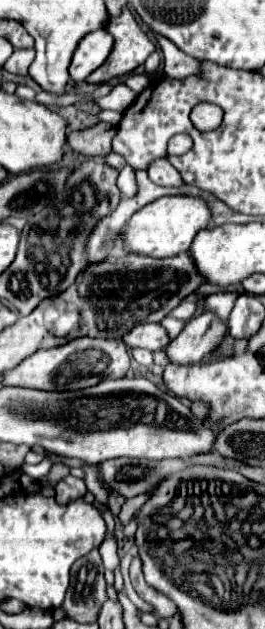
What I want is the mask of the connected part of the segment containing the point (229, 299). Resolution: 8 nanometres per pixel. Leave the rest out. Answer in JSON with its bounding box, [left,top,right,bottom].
[207,290,241,318]

